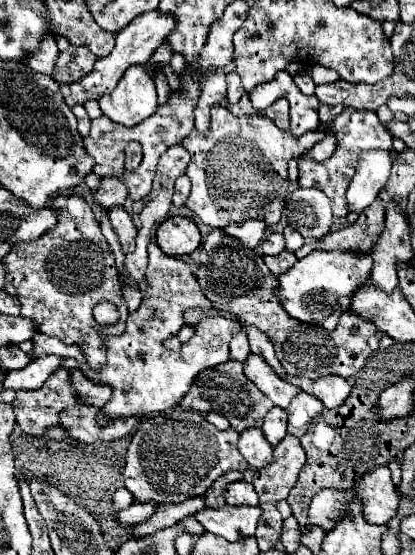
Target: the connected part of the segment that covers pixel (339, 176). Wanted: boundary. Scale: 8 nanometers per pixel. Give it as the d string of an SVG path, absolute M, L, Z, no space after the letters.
M346 107L340 113L340 117L336 117L336 121L332 123L332 129L338 135L336 153L330 159L320 161L320 163L312 161L312 159L302 159L300 161L300 185L302 187L316 187L316 189L324 191L332 201L334 213L338 217L344 217L348 213L346 189L348 189L348 183L352 181L352 175L356 173L360 153L373 149L390 151L392 150L393 137L381 124L374 111L356 111L350 107Z

